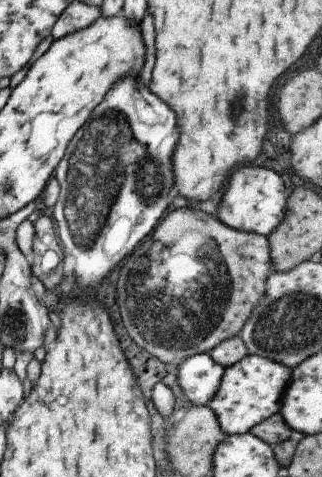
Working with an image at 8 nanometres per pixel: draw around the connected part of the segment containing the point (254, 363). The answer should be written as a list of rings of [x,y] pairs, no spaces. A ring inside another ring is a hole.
[[[247,353],[240,361],[224,369],[216,395],[205,405],[215,412],[219,427],[226,435],[246,433],[259,421],[279,411],[290,374],[291,370],[282,364]]]

